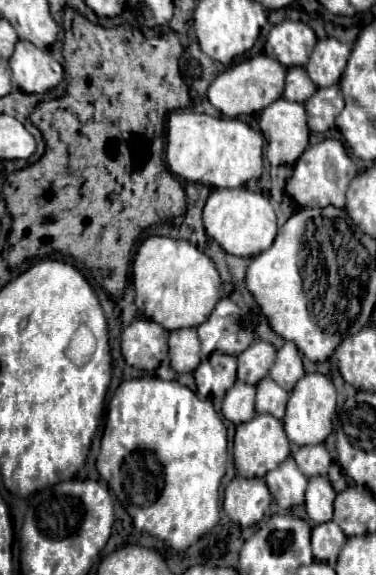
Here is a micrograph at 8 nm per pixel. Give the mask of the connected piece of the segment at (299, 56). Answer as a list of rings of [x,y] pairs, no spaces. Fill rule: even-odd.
[[[282,21],[272,27],[264,51],[268,57],[274,57],[284,67],[306,65],[310,53],[316,45],[314,31],[302,21]]]

